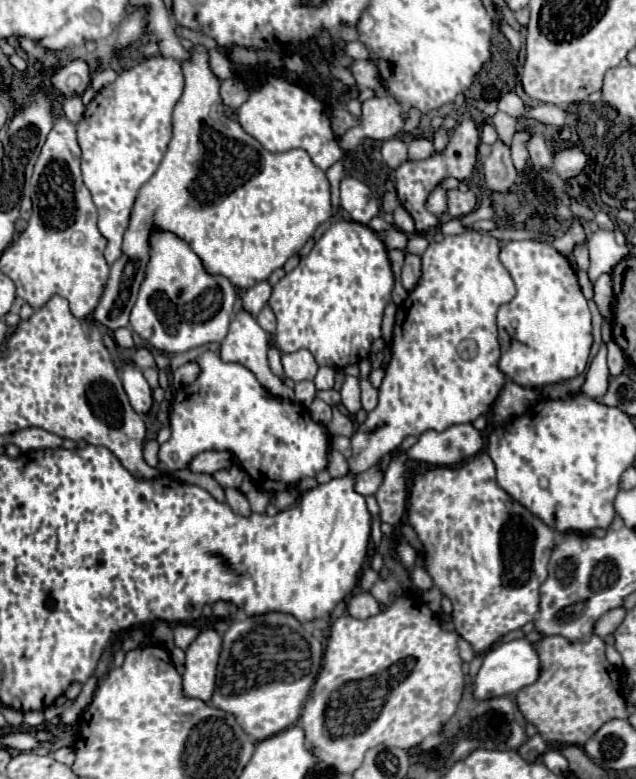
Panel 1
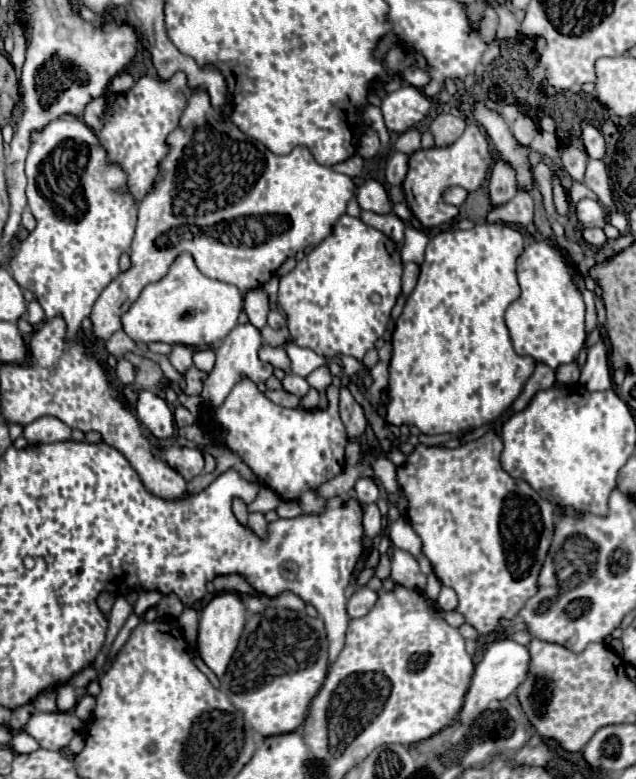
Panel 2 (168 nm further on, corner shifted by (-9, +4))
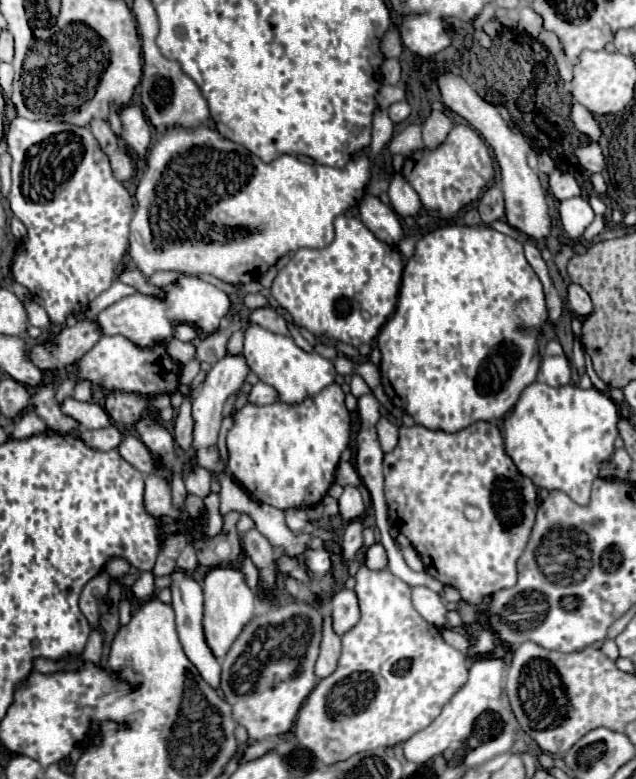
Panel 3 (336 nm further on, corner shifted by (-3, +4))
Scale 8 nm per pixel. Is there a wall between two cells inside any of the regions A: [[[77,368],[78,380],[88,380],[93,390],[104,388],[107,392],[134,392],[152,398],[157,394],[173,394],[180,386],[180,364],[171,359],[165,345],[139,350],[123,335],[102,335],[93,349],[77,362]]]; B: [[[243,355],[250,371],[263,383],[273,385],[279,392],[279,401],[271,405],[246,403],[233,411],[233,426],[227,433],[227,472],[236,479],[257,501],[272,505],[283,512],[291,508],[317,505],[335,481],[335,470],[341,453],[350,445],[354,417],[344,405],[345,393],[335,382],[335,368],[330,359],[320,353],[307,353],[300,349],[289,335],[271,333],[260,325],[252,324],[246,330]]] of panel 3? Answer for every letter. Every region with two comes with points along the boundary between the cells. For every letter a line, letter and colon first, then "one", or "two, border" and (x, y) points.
A: one
B: two, border (333, 382), (314, 395), (306, 396), (300, 402), (290, 404), (282, 400), (279, 401)

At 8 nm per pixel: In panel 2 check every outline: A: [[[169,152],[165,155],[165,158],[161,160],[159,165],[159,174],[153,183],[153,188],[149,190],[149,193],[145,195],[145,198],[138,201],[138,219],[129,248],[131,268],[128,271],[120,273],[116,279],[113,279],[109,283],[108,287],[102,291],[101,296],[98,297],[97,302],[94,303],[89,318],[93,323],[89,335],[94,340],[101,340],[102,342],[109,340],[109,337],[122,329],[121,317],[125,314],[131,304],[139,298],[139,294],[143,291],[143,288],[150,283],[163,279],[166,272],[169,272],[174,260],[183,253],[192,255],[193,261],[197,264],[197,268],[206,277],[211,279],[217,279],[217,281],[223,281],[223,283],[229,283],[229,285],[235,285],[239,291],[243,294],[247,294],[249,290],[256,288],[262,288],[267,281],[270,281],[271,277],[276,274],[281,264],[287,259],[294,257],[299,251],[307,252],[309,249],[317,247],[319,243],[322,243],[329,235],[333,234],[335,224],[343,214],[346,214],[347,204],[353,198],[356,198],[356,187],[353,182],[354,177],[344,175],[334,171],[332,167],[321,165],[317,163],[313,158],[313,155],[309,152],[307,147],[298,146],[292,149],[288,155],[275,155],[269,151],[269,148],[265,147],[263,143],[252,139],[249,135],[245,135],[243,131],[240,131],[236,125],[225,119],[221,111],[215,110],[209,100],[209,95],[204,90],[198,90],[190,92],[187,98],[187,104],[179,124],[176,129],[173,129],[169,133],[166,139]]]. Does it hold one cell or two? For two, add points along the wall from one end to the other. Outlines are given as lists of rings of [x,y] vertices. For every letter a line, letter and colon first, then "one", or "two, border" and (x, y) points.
A: one

